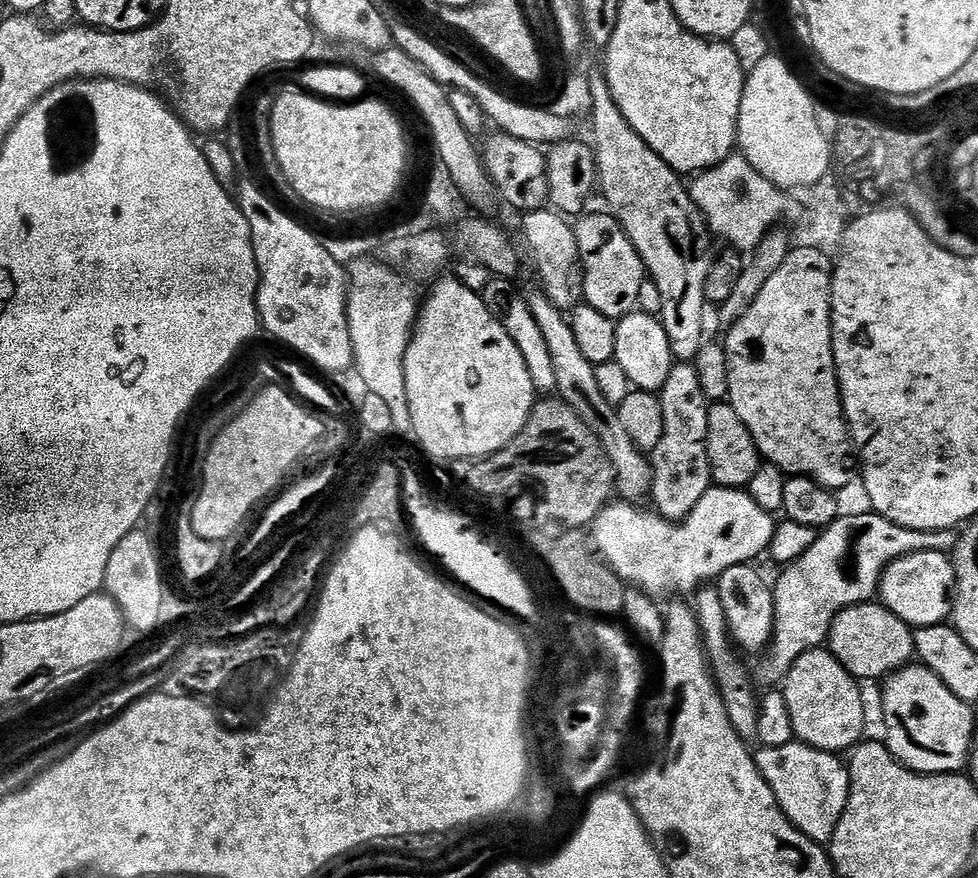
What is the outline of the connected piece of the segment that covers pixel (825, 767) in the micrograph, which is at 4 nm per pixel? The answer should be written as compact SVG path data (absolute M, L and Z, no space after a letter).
M793 742L777 748L761 747L755 753L756 768L770 786L785 818L801 834L821 846L831 841L848 801L848 769L839 755L823 752L809 744Z

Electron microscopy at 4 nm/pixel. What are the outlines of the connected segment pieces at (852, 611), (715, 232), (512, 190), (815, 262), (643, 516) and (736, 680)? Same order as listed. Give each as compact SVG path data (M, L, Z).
M878 602L843 608L831 623L826 646L839 664L861 681L883 679L907 667L915 657L915 635L911 627Z
M733 154L713 168L699 173L690 184L690 195L696 209L706 218L706 227L713 237L721 236L733 244L740 254L751 253L767 232L777 227L780 215L787 210L785 193L752 168L740 154Z
M496 130L493 131L493 133L494 133L493 136L490 137L489 140L485 142L484 145L480 144L478 148L480 159L483 161L485 170L488 171L488 178L491 187L495 189L495 191L497 188L497 190L500 191L501 198L504 199L505 202L508 203L510 207L517 208L518 210L517 213L523 214L523 213L534 212L543 209L545 205L548 204L548 165L547 165L545 153L541 151L541 149L537 147L537 145L527 144L526 142L522 142L518 138L514 138L513 136L506 135L505 132Z
M793 247L789 251L786 262L782 262L782 266L778 266L778 270L774 270L774 274L770 274L770 282L766 282L766 286L762 286L762 290L758 290L758 298L754 298L754 302L748 307L746 314L742 314L742 318L738 318L735 324L727 329L725 336L728 337L722 340L722 347L726 354L726 370L728 371L727 403L731 404L732 409L738 414L738 418L746 426L761 457L771 467L779 468L781 473L787 474L789 477L805 476L808 480L821 484L826 489L837 490L836 488L844 488L851 482L854 456L850 451L848 423L844 420L844 407L840 401L840 383L836 377L836 363L832 353L832 269L833 265L830 263L829 257L823 256L818 250Z
M709 487L708 492L702 494L698 506L694 506L692 513L682 522L666 520L655 511L643 512L640 508L643 507L632 502L605 504L590 525L591 547L598 556L600 551L599 559L611 568L617 580L633 589L639 589L651 598L684 594L680 592L695 593L701 586L715 581L723 572L730 570L730 566L748 564L755 556L763 557L777 526L773 513L755 504L747 491L738 488Z
M704 586L695 593L694 611L700 623L700 633L704 636L704 650L710 661L716 686L720 689L720 697L726 706L726 714L730 718L730 726L734 726L734 730L740 735L741 740L751 741L756 734L760 708L752 694L752 684L747 674L744 673L739 662L732 657L733 649L730 645L728 623L726 616L722 614L722 604L715 587Z

